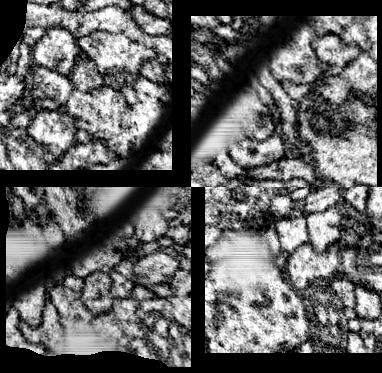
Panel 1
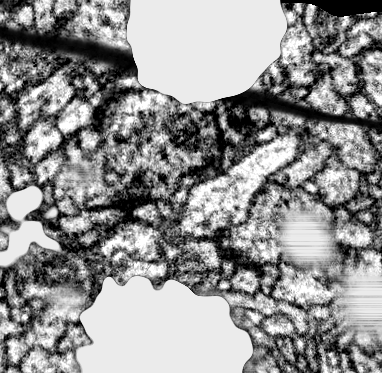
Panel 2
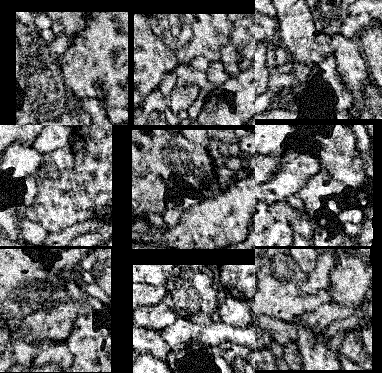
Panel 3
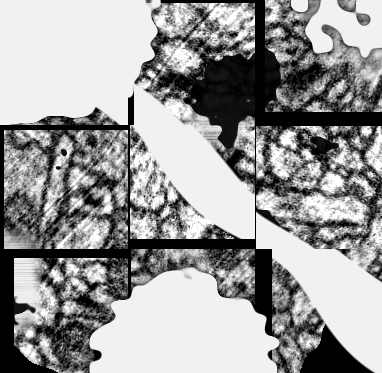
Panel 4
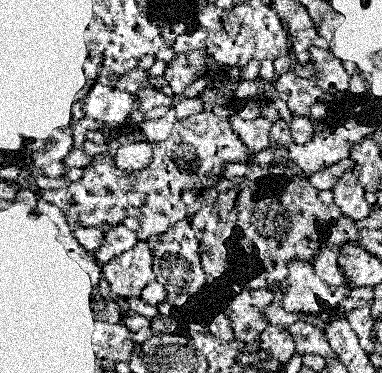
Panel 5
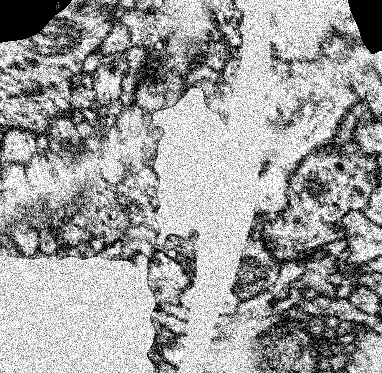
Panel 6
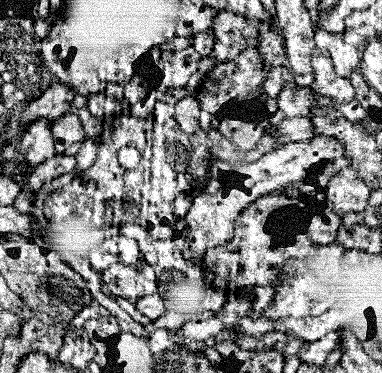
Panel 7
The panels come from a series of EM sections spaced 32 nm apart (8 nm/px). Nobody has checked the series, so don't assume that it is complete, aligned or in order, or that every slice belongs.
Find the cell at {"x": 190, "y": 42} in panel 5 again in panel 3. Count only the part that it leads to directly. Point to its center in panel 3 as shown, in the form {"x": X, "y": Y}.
{"x": 216, "y": 76}

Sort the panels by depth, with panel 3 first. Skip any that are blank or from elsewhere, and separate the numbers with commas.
3, 2, 1, 7, 6, 4, 5

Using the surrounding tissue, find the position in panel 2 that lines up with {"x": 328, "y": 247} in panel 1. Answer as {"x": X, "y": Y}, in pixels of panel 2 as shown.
{"x": 32, "y": 118}

